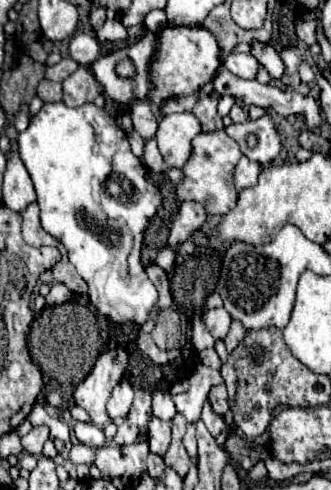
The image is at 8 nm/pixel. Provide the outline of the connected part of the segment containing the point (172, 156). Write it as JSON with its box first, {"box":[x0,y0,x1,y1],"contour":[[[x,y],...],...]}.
{"box":[155,112,201,168],"contour":[[[191,112],[161,118],[155,140],[169,168],[181,168],[185,162],[189,162],[189,154],[193,152],[191,142],[197,134],[201,134],[201,122]]]}

